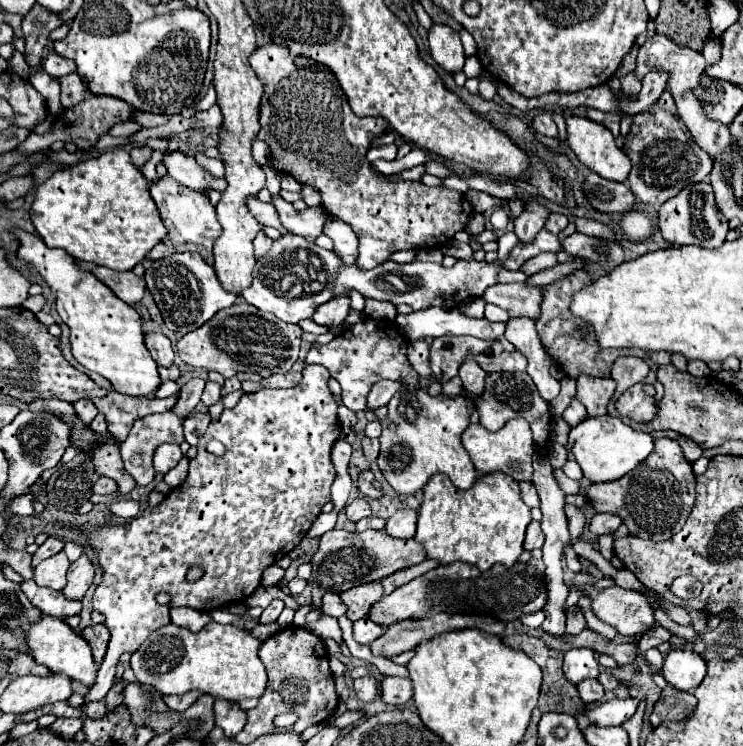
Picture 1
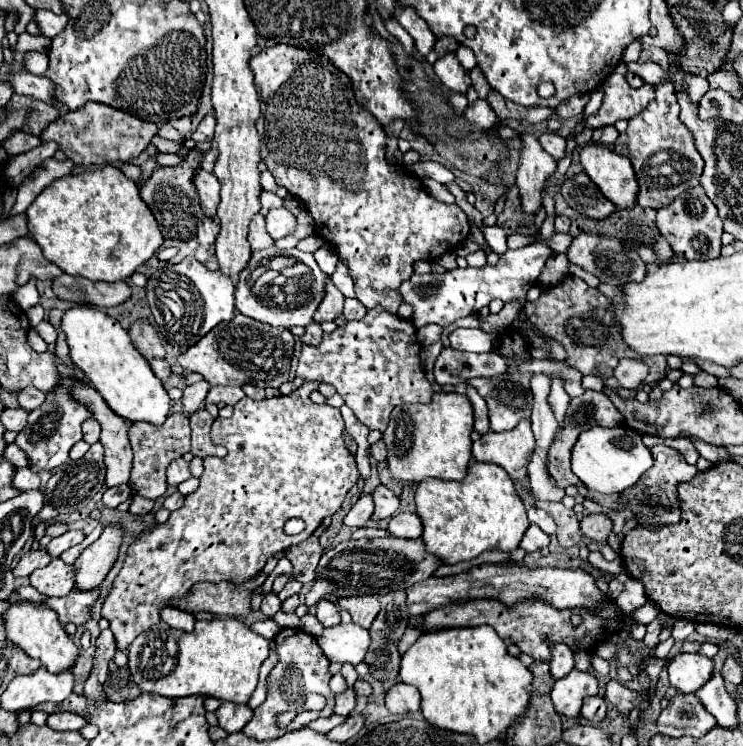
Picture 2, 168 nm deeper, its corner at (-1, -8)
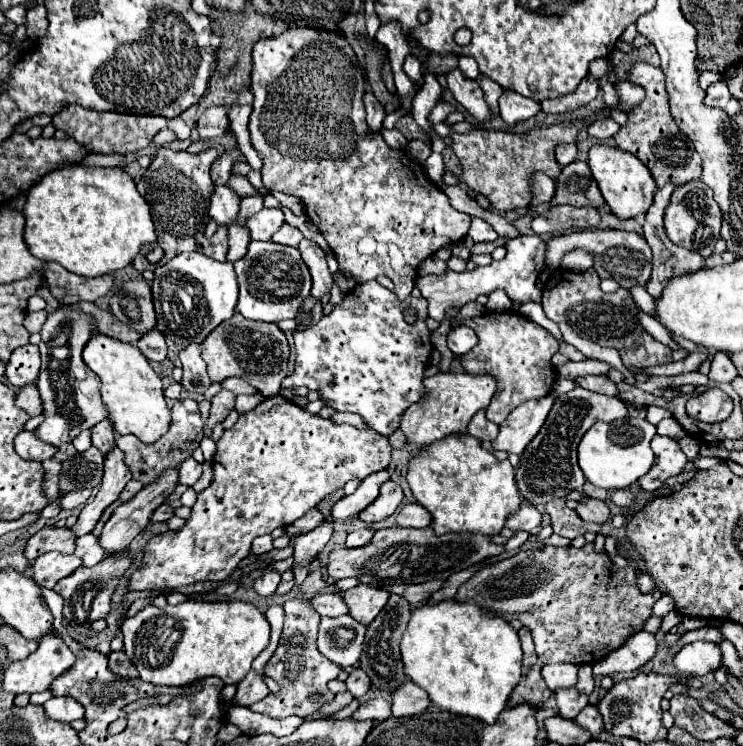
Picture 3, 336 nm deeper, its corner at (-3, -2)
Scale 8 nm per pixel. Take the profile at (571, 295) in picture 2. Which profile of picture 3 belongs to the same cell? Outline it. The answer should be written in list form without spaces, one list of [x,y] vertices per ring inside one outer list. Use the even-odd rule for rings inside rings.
[[[557,269],[543,289],[543,309],[545,315],[555,323],[567,323],[579,337],[589,339],[603,347],[617,347],[621,351],[623,363],[629,369],[647,369],[653,365],[665,365],[671,361],[671,349],[655,341],[637,321],[637,305],[633,303],[627,289],[615,293],[603,293],[599,287],[599,275],[595,269],[589,271],[567,271]]]

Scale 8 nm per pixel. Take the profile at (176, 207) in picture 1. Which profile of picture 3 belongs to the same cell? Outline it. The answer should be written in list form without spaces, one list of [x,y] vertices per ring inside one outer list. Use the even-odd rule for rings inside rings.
[[[159,149],[159,153],[155,155],[155,159],[149,165],[149,175],[139,179],[137,183],[137,191],[145,197],[145,201],[151,205],[153,209],[153,221],[155,221],[155,233],[157,233],[157,243],[163,247],[165,257],[171,259],[183,251],[197,251],[203,253],[211,259],[217,261],[225,261],[227,255],[227,229],[219,227],[217,233],[207,239],[203,235],[207,223],[209,223],[209,193],[213,189],[213,181],[209,177],[209,169],[211,163],[219,157],[217,149],[205,149],[197,155],[187,153],[187,151],[171,151],[171,149]],[[159,169],[171,169],[173,171],[173,179],[171,175],[165,177],[157,177]]]

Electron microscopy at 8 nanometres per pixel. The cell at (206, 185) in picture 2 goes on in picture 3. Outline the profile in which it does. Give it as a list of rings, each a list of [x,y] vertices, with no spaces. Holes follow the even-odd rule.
[[[213,185],[211,203],[209,203],[209,217],[219,225],[229,225],[237,219],[239,211],[239,197],[227,185]]]

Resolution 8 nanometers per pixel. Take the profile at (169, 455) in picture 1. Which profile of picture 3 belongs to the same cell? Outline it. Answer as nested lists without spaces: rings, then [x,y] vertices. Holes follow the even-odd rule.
[[[193,457],[183,461],[183,465],[179,467],[179,483],[191,487],[199,477],[201,477],[201,463],[197,463]]]

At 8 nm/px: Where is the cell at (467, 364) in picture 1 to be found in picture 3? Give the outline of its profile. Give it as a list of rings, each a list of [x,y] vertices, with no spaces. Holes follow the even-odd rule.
[[[479,411],[471,419],[471,423],[467,427],[467,433],[473,435],[473,437],[477,437],[477,439],[481,439],[481,441],[493,441],[493,437],[497,435],[497,425],[491,423],[491,421],[487,421],[485,411]]]

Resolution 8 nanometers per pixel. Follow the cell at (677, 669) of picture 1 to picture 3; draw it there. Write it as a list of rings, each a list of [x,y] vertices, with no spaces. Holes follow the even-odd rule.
[[[705,641],[689,643],[675,655],[675,667],[679,675],[689,675],[689,677],[707,675],[715,671],[719,663],[721,663],[719,647],[715,643],[705,643]]]

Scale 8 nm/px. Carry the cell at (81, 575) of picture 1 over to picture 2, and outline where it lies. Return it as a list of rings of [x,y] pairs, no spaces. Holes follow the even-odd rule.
[[[109,523],[101,537],[91,543],[75,561],[75,571],[77,579],[75,585],[81,587],[83,591],[99,587],[107,573],[111,571],[113,563],[117,561],[119,547],[123,543],[123,529],[119,523]]]

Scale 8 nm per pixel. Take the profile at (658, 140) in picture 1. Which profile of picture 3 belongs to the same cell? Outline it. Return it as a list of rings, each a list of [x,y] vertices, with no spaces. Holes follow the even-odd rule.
[[[637,61],[631,67],[629,81],[635,81],[645,89],[645,99],[639,107],[635,107],[629,113],[629,123],[619,129],[615,135],[615,143],[619,149],[633,153],[637,159],[641,159],[647,169],[651,171],[657,187],[661,189],[671,181],[671,185],[679,187],[693,179],[701,177],[701,159],[695,153],[695,147],[691,145],[691,139],[675,125],[675,119],[671,117],[669,101],[667,101],[667,89],[665,89],[665,77],[659,67],[653,67],[645,61]]]

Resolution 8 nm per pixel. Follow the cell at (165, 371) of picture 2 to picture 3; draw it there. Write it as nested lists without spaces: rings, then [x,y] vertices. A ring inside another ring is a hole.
[[[151,331],[151,333],[145,333],[139,341],[137,341],[137,347],[141,349],[141,353],[149,359],[149,361],[155,361],[155,363],[163,363],[167,359],[167,343],[163,339],[163,335],[159,331]]]

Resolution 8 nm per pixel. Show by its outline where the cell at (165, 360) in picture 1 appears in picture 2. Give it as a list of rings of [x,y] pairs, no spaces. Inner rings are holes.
[[[145,319],[133,323],[129,327],[129,335],[131,335],[131,341],[135,345],[135,349],[145,357],[145,359],[153,359],[153,357],[165,357],[165,349],[161,345],[161,339],[157,335],[157,329],[147,323]]]

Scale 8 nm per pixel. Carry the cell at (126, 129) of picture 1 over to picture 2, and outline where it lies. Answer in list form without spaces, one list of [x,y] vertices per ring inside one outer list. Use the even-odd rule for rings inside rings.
[[[153,137],[151,139],[151,143],[159,149],[159,153],[179,153],[179,149],[181,149],[181,143],[173,143],[173,141],[165,141],[165,139],[161,139],[161,137]]]

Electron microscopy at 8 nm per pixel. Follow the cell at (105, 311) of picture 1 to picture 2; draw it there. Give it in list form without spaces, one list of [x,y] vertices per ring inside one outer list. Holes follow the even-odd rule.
[[[75,307],[63,315],[61,329],[67,335],[67,345],[73,363],[89,377],[91,385],[99,391],[111,411],[125,421],[137,423],[145,421],[151,425],[163,425],[171,399],[163,383],[153,375],[149,361],[133,347],[129,333],[109,315],[101,313],[97,307]]]

